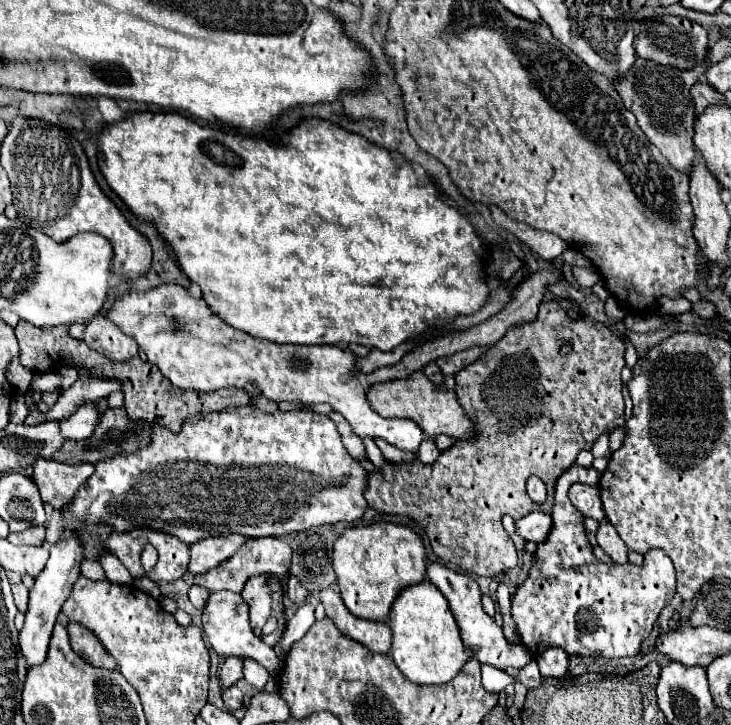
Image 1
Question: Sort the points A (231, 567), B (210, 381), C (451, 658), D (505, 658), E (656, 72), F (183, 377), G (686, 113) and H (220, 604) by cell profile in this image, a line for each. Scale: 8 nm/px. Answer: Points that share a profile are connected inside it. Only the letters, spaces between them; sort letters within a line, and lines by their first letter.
A
B F
C
D
E G
H

